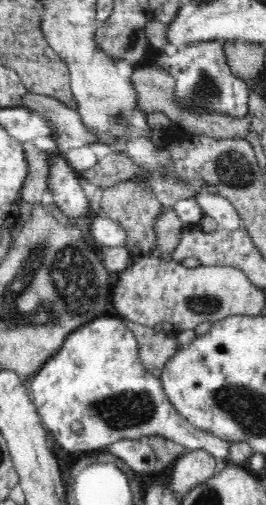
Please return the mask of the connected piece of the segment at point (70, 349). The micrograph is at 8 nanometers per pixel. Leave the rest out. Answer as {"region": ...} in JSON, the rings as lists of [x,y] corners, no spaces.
{"region":[[[111,315],[101,316],[67,335],[59,352],[39,368],[39,373],[29,380],[28,387],[43,427],[47,432],[51,432],[53,441],[57,441],[65,451],[71,453],[97,451],[121,439],[137,440],[160,436],[184,445],[188,451],[195,449],[208,451],[216,459],[218,471],[227,465],[232,465],[228,454],[229,442],[192,427],[181,417],[167,398],[163,382],[144,367],[138,353],[135,335],[118,316],[115,318]]]}

